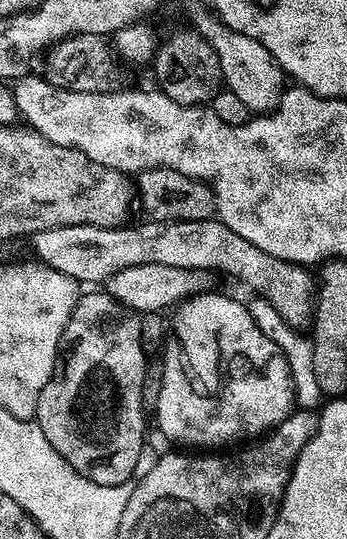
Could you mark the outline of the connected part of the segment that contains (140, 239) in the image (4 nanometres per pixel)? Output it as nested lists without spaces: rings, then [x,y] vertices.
[[[217,219],[208,221],[151,221],[143,220],[143,225],[127,223],[116,229],[105,229],[95,225],[69,225],[68,227],[52,227],[48,231],[33,234],[33,256],[42,264],[68,275],[79,283],[99,281],[105,283],[118,271],[128,267],[144,267],[144,263],[160,263],[160,267],[204,268],[215,275],[223,273],[226,277],[235,277],[242,285],[247,285],[261,300],[267,301],[282,320],[291,327],[309,326],[314,316],[316,298],[316,277],[305,265],[297,265],[294,261],[276,259],[268,255],[268,251],[260,251],[260,247],[252,247],[248,239],[240,239],[232,227]]]

